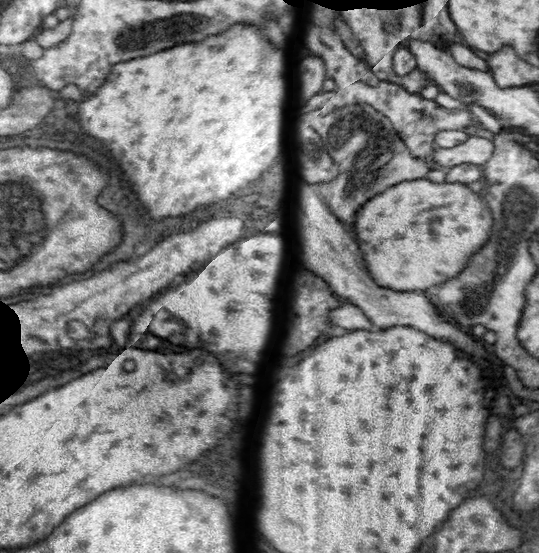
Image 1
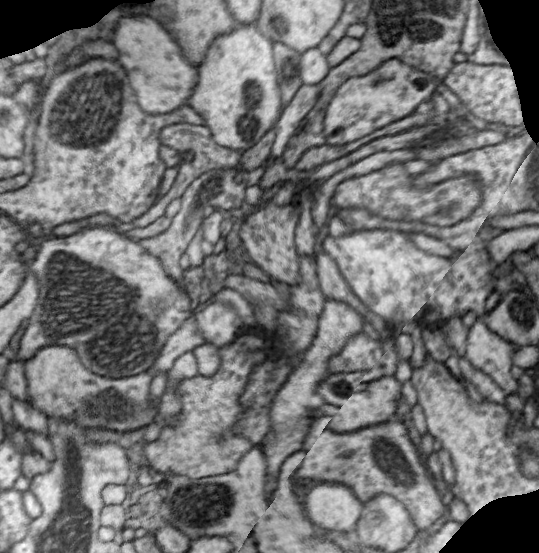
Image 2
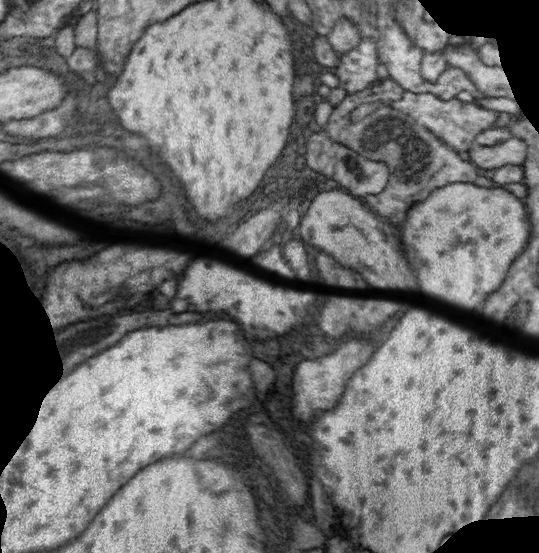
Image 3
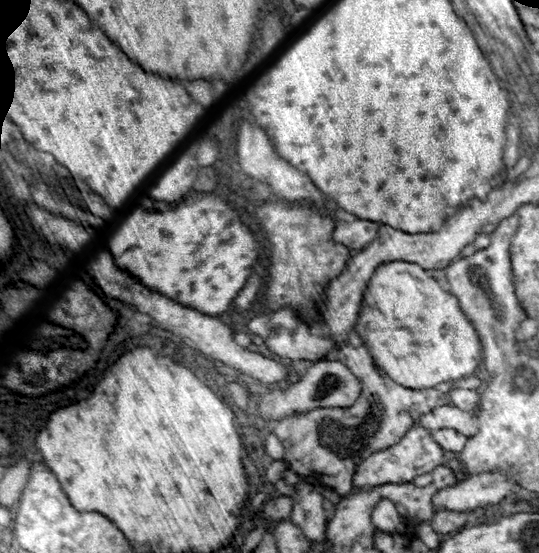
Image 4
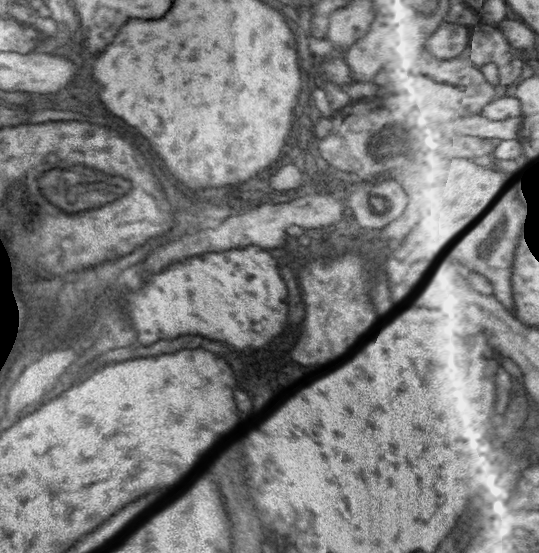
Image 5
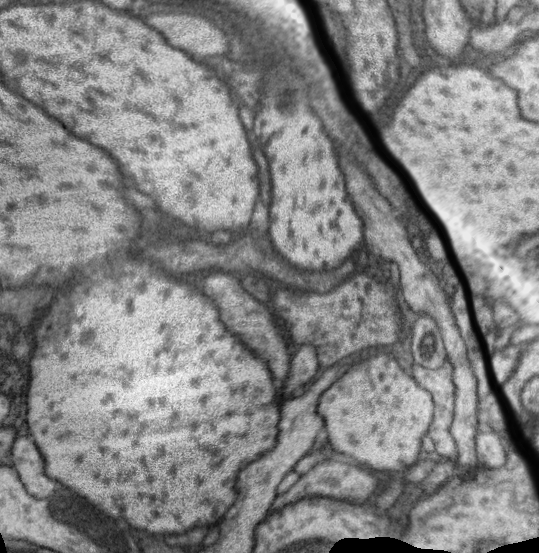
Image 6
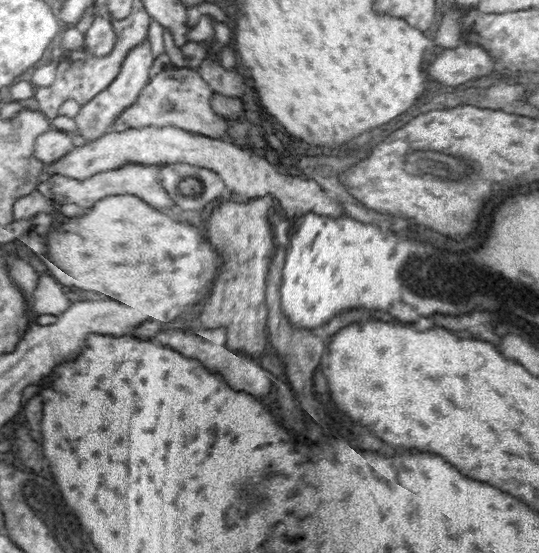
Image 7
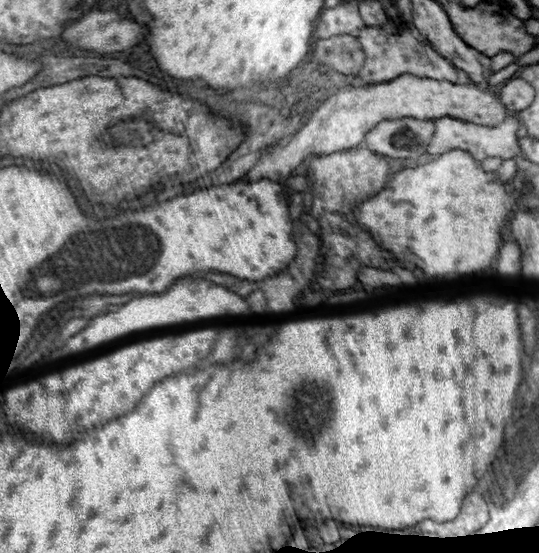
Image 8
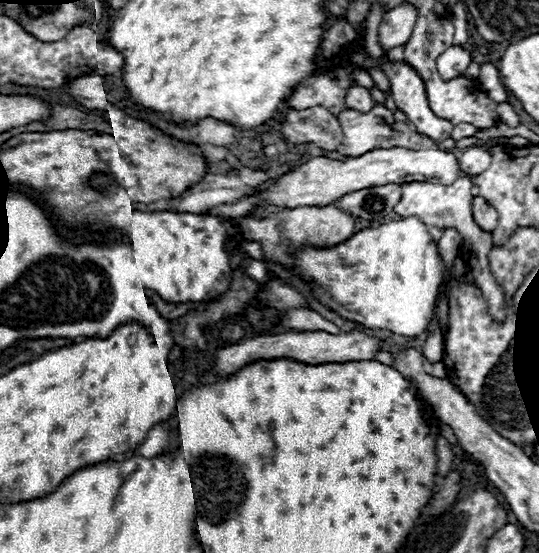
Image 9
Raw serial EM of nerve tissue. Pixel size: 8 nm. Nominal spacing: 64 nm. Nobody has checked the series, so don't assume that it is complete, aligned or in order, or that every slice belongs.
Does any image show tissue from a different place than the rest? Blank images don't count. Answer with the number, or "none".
2

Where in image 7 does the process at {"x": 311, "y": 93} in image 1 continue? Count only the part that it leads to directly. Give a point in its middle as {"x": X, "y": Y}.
{"x": 161, "y": 5}

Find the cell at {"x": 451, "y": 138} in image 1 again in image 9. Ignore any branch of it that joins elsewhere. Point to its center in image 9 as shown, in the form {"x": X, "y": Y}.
{"x": 474, "y": 162}

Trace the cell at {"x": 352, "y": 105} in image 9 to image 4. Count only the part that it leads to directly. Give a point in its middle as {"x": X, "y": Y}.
{"x": 278, "y": 509}

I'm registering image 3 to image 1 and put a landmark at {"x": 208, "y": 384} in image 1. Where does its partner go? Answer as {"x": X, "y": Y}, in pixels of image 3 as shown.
{"x": 225, "y": 358}

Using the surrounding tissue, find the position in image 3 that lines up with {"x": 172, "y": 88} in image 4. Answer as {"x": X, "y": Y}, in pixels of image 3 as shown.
{"x": 177, "y": 441}

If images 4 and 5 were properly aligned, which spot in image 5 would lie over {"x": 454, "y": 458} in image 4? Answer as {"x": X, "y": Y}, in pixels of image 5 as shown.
{"x": 510, "y": 93}

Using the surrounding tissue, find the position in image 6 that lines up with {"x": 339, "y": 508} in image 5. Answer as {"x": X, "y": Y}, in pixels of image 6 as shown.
{"x": 80, "y": 375}

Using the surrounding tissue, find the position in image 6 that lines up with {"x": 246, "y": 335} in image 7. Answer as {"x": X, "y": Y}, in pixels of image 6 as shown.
{"x": 303, "y": 315}

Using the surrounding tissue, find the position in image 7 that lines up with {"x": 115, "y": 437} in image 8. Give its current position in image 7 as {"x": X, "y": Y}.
{"x": 488, "y": 497}

